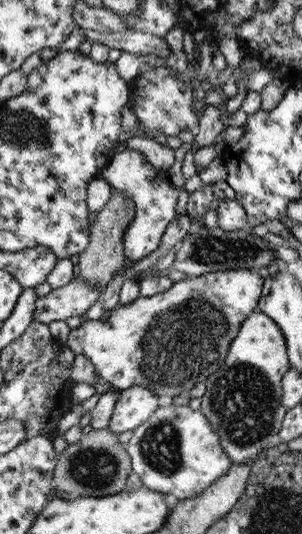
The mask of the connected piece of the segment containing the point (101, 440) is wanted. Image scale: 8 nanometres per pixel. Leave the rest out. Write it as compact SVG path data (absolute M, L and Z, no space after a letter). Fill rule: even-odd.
M108 428L100 431L92 430L86 435L81 434L76 443L70 444L58 455L53 473L54 491L66 492L72 498L112 496L125 490L131 472L131 458L128 456L126 446L120 443L119 435L110 432Z

